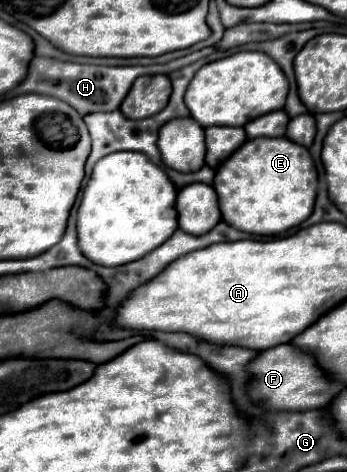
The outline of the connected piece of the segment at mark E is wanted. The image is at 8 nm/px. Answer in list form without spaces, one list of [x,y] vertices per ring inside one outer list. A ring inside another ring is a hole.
[[[258,137],[248,139],[216,169],[212,187],[218,193],[224,223],[252,235],[276,235],[310,217],[318,189],[318,173],[306,147],[286,137]]]

